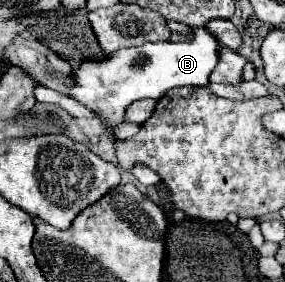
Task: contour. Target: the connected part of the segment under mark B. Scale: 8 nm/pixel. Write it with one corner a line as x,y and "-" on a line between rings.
197,28
193,32
191,42
147,42
135,48
119,48
117,52
105,56
103,60
83,60
79,62
79,66
73,66
71,78
75,84
69,92
69,98
89,108
101,120
105,128
105,136
109,136
111,140
117,140
115,132
121,124
125,124
125,112
135,100
143,100
143,98
159,100
161,96
165,96
165,92
169,92
171,88
179,88
179,86
207,86
209,72
217,64
217,50
219,50
217,40
205,28

